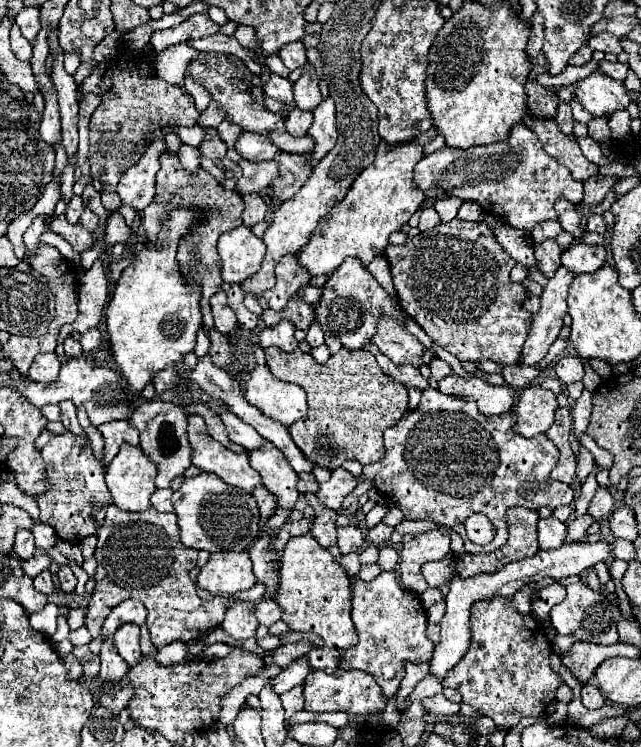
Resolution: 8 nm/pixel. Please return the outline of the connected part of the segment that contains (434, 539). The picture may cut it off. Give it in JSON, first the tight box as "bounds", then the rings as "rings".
{"bounds":[401,528,451,594],"rings":[[[433,528],[417,534],[411,542],[407,542],[401,550],[401,584],[413,592],[423,594],[429,586],[421,574],[421,564],[429,560],[441,560],[451,552],[451,538],[447,528]]]}

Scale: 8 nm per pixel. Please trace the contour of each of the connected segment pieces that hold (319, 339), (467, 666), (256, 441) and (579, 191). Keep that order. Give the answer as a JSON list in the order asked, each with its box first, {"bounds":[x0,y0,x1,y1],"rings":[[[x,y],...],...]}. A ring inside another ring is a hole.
[{"bounds":[307,322,325,346],"rings":[[[315,322],[311,324],[311,328],[307,330],[307,342],[309,342],[309,346],[323,346],[325,344],[319,324],[315,324]]]},{"bounds":[443,600,563,730],"rings":[[[481,600],[481,602],[473,604],[473,610],[471,610],[471,646],[469,646],[467,654],[461,658],[461,662],[459,662],[453,670],[449,670],[447,676],[445,676],[445,680],[443,680],[443,686],[447,686],[447,688],[455,688],[455,690],[463,696],[463,702],[465,702],[465,704],[469,704],[469,706],[473,706],[475,710],[479,710],[481,714],[493,718],[495,724],[497,724],[497,728],[501,728],[501,730],[509,730],[509,728],[513,728],[515,724],[519,724],[521,718],[529,718],[529,716],[533,716],[533,718],[541,718],[541,716],[545,714],[547,704],[555,698],[557,688],[563,684],[563,678],[551,668],[549,654],[553,652],[553,644],[551,644],[549,638],[545,636],[545,628],[543,628],[543,624],[541,624],[539,620],[535,620],[535,616],[531,616],[531,614],[527,614],[527,616],[519,614],[519,612],[517,612],[513,606],[509,606],[509,604],[511,604],[511,600]]]},{"bounds":[219,410,265,450],"rings":[[[223,410],[223,412],[219,414],[219,418],[221,418],[221,422],[225,424],[225,430],[227,430],[229,440],[235,442],[235,444],[239,444],[239,446],[243,446],[245,450],[259,448],[259,446],[265,442],[249,424],[245,424],[245,422],[243,422],[241,418],[237,418],[233,412]]]},{"bounds":[415,124,583,232],"rings":[[[515,124],[509,138],[503,142],[473,146],[469,150],[445,146],[427,154],[417,164],[415,180],[427,200],[445,196],[471,200],[487,208],[489,214],[503,216],[513,228],[523,228],[527,232],[547,218],[557,218],[553,204],[559,196],[565,196],[573,204],[581,204],[583,200],[583,182],[577,182],[565,166],[549,156],[537,140],[537,134],[525,124]]]}]

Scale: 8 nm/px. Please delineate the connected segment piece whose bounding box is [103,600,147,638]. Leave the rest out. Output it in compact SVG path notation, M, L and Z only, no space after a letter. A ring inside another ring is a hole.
M125 600L125 602L121 602L107 616L107 620L103 624L103 638L115 634L117 628L123 626L123 624L127 624L127 622L133 622L133 624L139 624L139 626L145 624L145 616L147 616L147 610L145 610L145 606L141 602L137 602L137 600Z

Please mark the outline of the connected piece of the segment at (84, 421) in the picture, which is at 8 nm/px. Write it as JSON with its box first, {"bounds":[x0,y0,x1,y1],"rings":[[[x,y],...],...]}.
{"bounds":[77,408,103,460],"rings":[[[77,408],[77,418],[79,418],[79,424],[81,424],[83,432],[89,438],[89,444],[91,444],[91,450],[93,450],[95,458],[101,460],[101,456],[103,456],[103,436],[101,436],[101,432],[95,426],[89,424],[89,418],[85,416],[85,408]]]}

